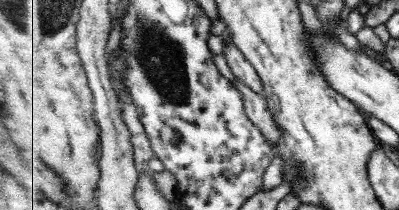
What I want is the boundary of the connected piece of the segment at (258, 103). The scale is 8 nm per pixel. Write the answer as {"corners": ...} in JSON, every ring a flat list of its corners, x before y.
{"corners":[[237,79,234,84,244,95,248,117,266,134,267,140,276,148,281,140,281,131,268,108,267,100,260,97,260,94,249,88,242,80]]}

